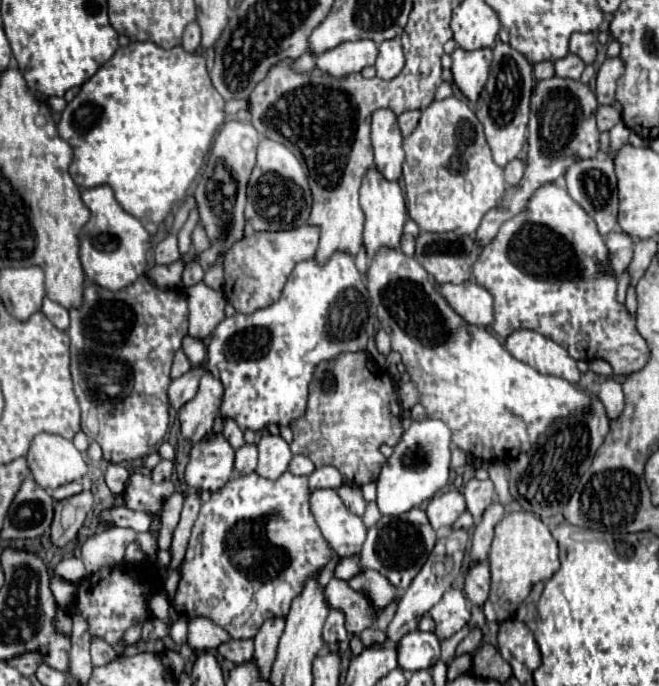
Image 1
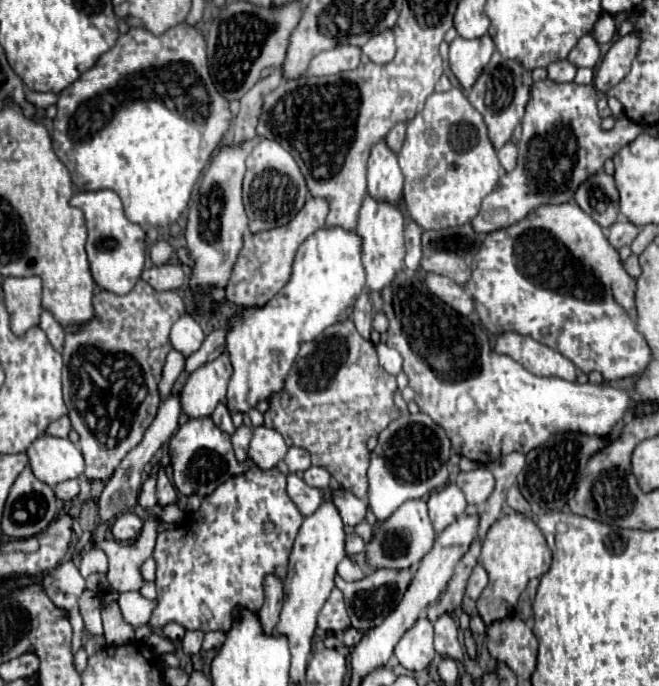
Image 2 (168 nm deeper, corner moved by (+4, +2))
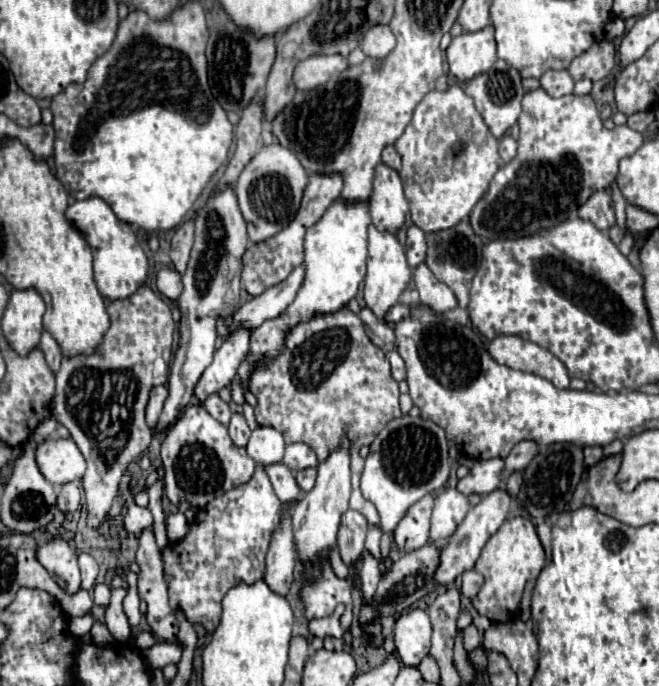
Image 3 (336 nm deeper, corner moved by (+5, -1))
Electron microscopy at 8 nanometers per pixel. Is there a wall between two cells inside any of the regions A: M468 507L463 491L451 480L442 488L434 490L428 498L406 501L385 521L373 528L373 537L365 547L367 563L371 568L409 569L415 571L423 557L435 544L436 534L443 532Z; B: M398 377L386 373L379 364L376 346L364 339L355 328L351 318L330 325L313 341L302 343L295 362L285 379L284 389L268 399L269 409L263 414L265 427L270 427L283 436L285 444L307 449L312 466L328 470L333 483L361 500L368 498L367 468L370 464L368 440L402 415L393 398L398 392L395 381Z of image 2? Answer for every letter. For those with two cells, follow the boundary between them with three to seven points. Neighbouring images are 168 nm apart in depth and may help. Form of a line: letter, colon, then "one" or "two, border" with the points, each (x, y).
A: two, border (426, 498), (427, 513), (432, 529), (436, 533)
B: one

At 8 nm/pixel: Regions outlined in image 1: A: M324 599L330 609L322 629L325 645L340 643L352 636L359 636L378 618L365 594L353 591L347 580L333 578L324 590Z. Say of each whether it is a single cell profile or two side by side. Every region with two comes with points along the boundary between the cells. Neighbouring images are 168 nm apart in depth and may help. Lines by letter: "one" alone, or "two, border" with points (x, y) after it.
A: two, border (330, 610), (335, 607), (341, 611), (346, 633), (349, 636)

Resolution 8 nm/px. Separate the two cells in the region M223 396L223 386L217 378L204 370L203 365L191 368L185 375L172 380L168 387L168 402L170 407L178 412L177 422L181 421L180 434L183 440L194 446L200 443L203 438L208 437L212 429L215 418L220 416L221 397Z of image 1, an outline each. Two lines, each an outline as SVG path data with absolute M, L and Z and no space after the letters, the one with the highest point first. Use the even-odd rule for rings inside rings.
M203 365L197 368L191 368L190 371L185 372L185 375L172 380L168 387L168 402L170 407L179 411L185 403L194 398L199 391L200 377L206 372Z
M205 372L200 377L199 391L178 411L177 422L181 421L180 434L183 440L194 446L208 437L215 418L220 416L223 386L211 373Z

